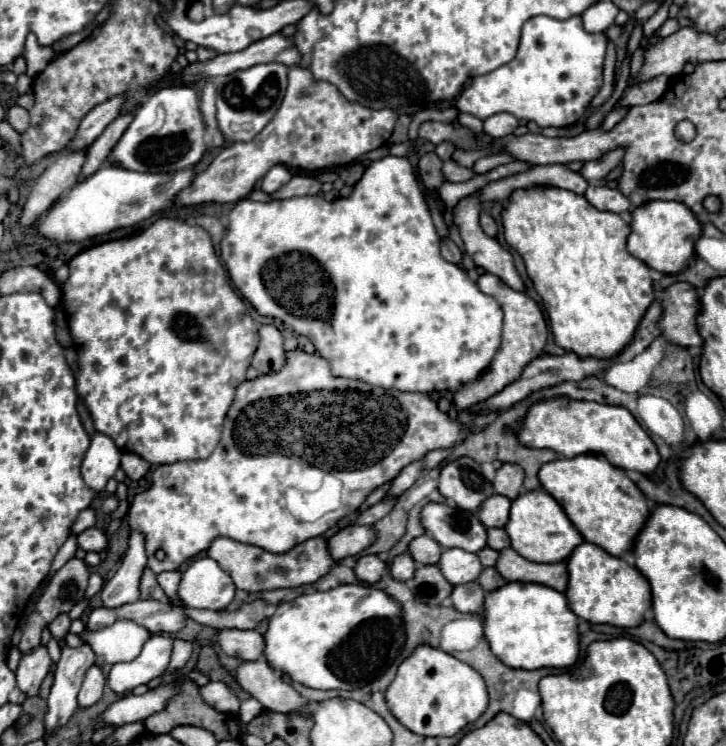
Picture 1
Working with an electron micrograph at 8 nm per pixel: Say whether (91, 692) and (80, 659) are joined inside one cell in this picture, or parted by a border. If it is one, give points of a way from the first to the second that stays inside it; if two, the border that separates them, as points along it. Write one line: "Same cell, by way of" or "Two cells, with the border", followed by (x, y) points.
Two cells, with the border (78, 708), (78, 694), (81, 690), (83, 681), (85, 680), (85, 675), (87, 674), (87, 671), (91, 667), (93, 667), (93, 665), (97, 664)

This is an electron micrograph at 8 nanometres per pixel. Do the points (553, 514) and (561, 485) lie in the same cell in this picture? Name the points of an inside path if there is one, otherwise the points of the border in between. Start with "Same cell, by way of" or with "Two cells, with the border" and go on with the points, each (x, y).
Two cells, with the border (542, 488), (561, 505), (565, 515), (567, 515), (569, 521), (573, 523), (575, 529), (579, 531), (584, 540)

